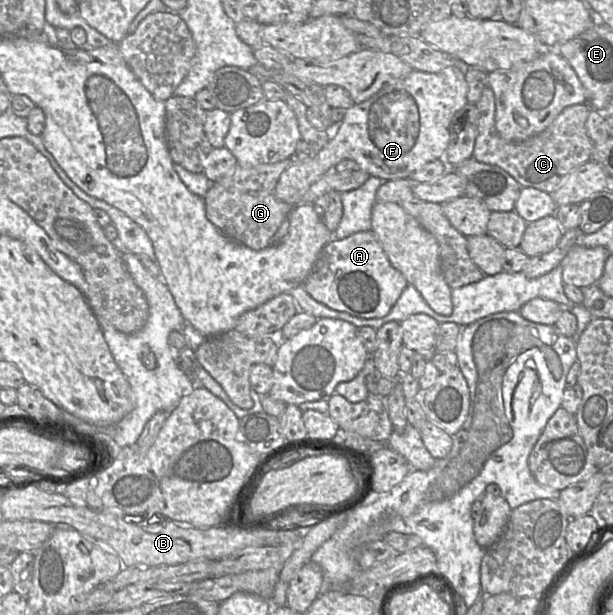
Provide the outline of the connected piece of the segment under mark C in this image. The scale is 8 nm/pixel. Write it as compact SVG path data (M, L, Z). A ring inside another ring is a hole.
M490 87L484 88L475 105L478 123L473 158L478 162L502 168L521 187L532 187L552 194L575 168L591 160L595 144L585 127L591 111L587 103L566 107L544 131L519 142L507 141L497 132L495 98Z

